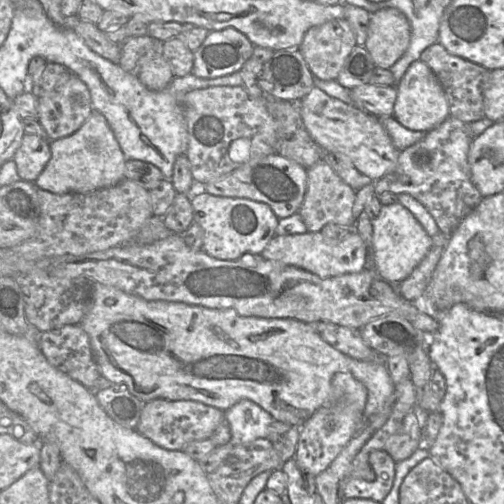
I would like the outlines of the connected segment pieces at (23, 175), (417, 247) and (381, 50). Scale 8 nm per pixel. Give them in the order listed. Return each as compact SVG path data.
M25 133L13 160L21 180L35 182L51 158L50 140Z
M399 202L390 205L382 205L378 216L371 221L372 243L368 262L372 262L375 273L392 285L398 285L405 280L420 264L433 245L433 238L424 230L414 215Z
M383 8L370 16L364 47L377 68L389 69L408 49L411 26L403 12Z

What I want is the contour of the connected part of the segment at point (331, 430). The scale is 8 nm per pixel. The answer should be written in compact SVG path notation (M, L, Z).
M349 372L336 373L331 385L334 402L316 411L301 426L295 454L299 466L314 477L328 468L364 424L366 387Z

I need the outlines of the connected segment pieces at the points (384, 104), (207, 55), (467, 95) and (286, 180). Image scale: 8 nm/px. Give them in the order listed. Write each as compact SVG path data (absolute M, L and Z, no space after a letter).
M364 84L350 91L352 103L359 109L376 117L393 116L398 96L396 86Z
M233 27L210 31L202 45L193 51L191 74L199 78L217 78L238 72L252 57L254 47L243 33Z
M439 42L427 47L421 53L420 61L428 65L442 85L448 99L450 116L465 123L479 121L485 117L482 88L489 73L488 69L449 53Z
M274 153L261 158L252 159L216 180L208 182L200 189L203 189L205 192L215 196L247 198L265 203L271 208L278 219L282 219L298 212L300 206L302 205L306 188L306 169L297 162Z

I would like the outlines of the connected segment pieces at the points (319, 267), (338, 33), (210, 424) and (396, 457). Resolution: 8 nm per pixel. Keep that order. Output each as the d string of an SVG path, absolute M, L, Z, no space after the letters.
M350 230L342 241L336 243L330 243L320 232L275 235L260 255L272 262L301 268L320 278L357 273L367 267L367 247L355 230Z
M343 18L310 28L298 50L315 78L332 81L337 79L355 46L353 30Z
M158 398L144 404L136 430L163 449L179 451L188 442L209 439L225 419L224 411L197 401Z
M413 410L409 412L397 430L387 441L384 451L395 463L409 458L422 445L422 433Z

